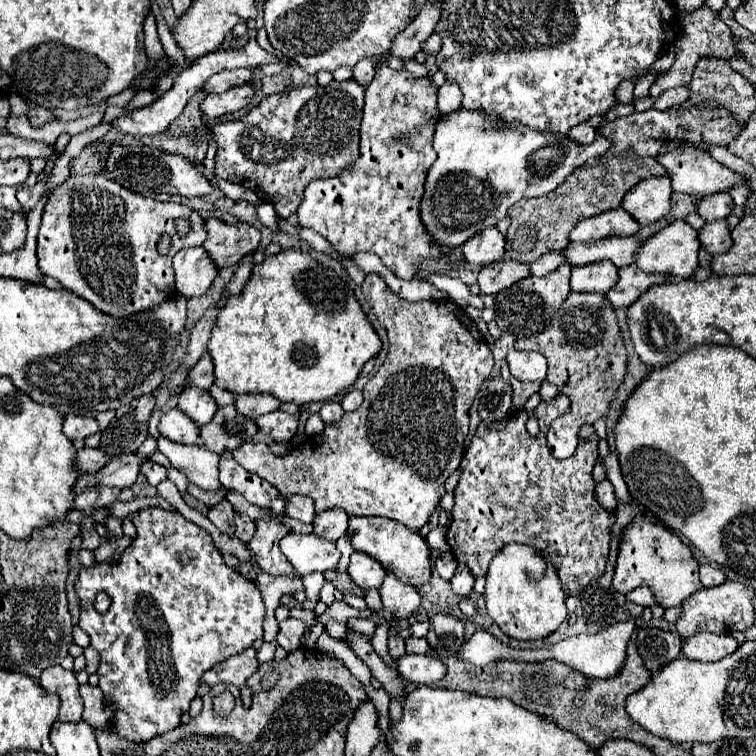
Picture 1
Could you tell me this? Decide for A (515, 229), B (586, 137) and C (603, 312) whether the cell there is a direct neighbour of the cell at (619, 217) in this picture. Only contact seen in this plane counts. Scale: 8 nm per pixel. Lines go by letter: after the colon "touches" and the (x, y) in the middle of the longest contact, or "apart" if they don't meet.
A: touches (591, 216)
B: apart
C: apart

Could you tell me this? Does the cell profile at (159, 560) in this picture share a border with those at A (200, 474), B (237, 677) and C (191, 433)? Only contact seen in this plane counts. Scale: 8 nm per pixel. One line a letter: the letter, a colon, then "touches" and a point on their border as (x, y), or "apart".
A: apart
B: touches (222, 661)
C: apart

